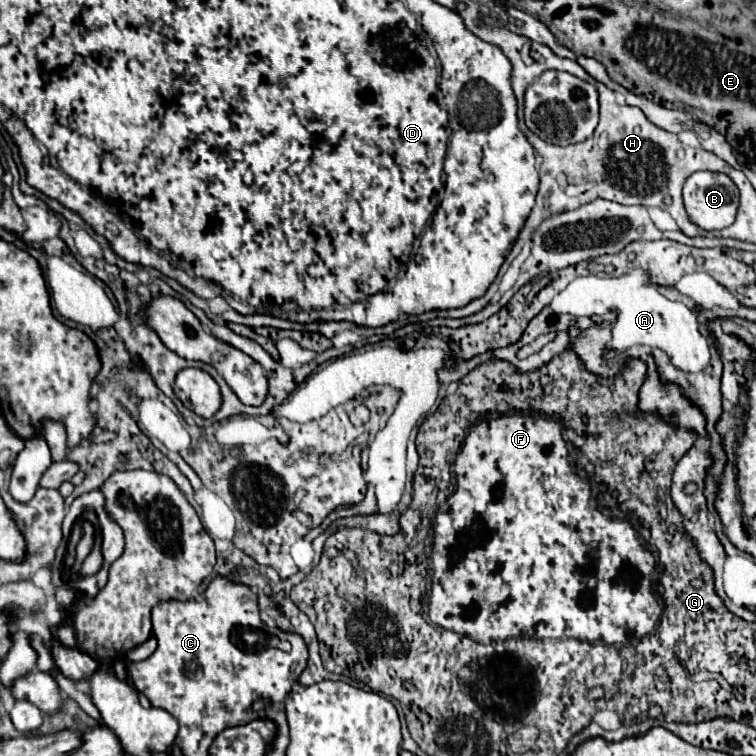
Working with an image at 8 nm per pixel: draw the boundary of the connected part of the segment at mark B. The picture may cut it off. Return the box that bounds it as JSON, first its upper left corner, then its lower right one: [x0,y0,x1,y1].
[684,172,738,230]

